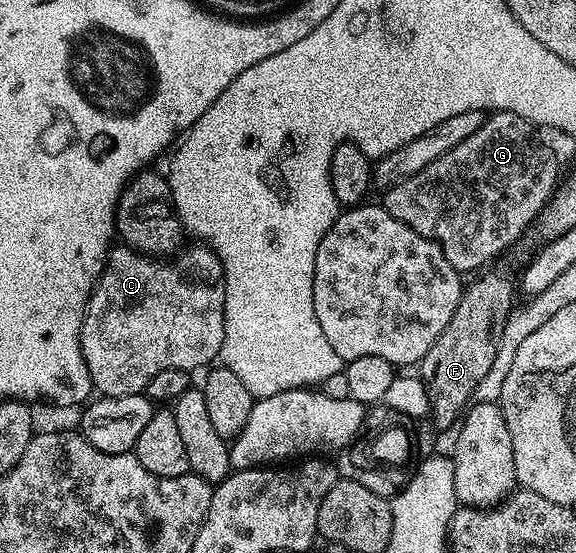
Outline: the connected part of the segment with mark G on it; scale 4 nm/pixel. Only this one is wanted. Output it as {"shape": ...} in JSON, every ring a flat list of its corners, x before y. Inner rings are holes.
{"shape":[[493,112,484,125,480,125,472,137,464,137,456,149,448,149,448,153,436,157,432,165,424,165,420,173,385,188,383,195,386,196,380,199,381,206,392,213,396,221,404,221,408,229,416,229,420,237,428,237,440,245,444,257,448,257,458,272,477,272,493,264,490,262,501,251,512,246,525,233,526,226,537,220,559,186,558,159,538,140,537,133,535,124,516,113]]}

